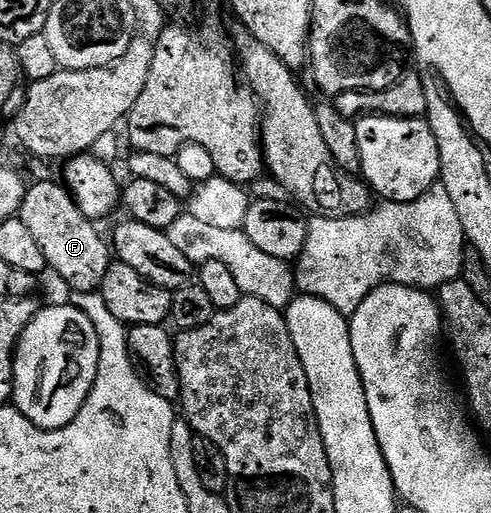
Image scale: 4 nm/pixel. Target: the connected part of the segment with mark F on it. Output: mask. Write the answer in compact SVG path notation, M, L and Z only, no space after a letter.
M36 182L33 186L31 183L24 191L18 217L30 228L42 256L46 256L48 270L56 273L69 286L69 291L77 294L99 291L110 265L109 243L105 235L103 238L96 231L97 223L80 211L72 195L57 182Z

